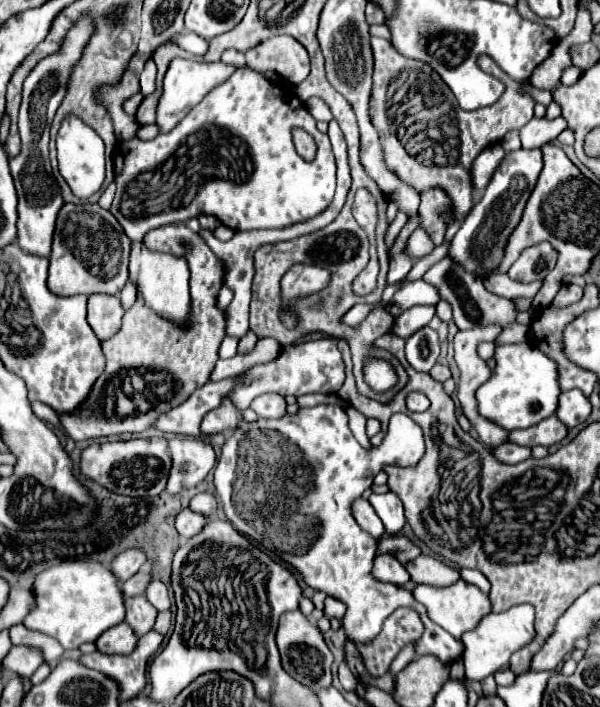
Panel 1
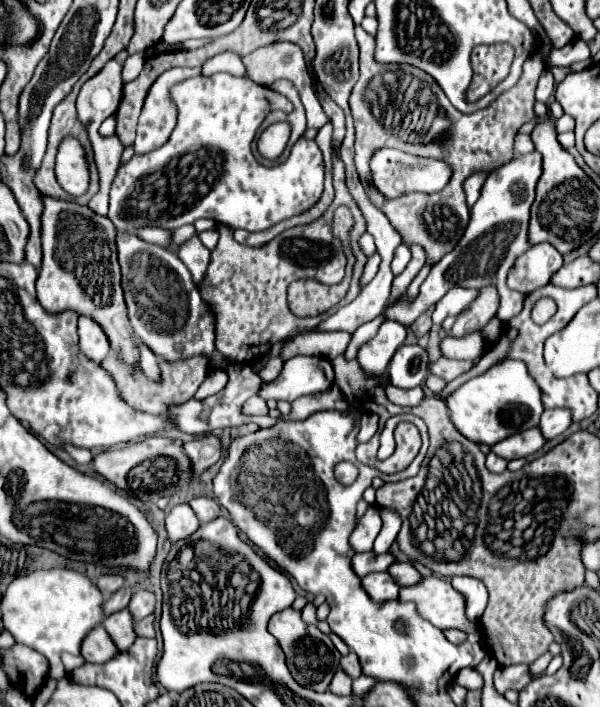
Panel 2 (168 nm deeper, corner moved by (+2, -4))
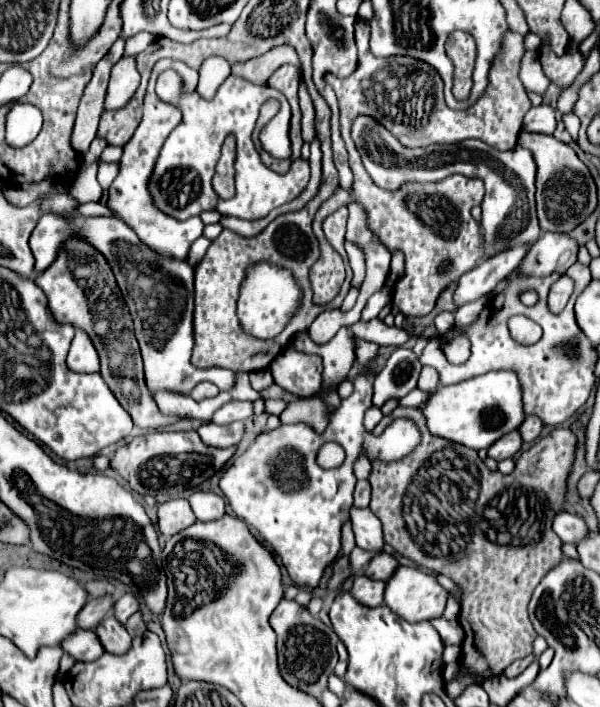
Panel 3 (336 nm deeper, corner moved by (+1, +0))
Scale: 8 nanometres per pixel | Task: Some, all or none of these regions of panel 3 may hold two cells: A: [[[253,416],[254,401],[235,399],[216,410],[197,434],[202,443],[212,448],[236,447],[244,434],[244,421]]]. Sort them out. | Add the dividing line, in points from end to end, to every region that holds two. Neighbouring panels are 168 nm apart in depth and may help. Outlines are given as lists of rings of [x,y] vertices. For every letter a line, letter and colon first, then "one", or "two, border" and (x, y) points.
A: two, border (209, 421), (219, 424), (237, 420), (243, 421)

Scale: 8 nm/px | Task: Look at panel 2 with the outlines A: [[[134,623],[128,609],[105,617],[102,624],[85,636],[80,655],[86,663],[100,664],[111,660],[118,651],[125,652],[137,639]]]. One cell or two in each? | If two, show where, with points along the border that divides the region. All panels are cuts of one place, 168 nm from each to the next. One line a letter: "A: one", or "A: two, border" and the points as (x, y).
A: two, border (102, 624), (107, 635), (118, 650)

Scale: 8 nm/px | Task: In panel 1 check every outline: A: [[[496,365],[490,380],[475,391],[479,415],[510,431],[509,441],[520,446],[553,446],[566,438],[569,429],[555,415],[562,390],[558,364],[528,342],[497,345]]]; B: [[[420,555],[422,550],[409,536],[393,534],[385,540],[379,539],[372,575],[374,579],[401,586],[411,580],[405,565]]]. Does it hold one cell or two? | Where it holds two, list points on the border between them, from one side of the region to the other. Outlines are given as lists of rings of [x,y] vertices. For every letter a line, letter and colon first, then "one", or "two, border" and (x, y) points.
A: two, border (554, 415), (549, 415), (530, 427), (516, 428), (510, 431)
B: two, border (377, 554), (389, 551), (405, 564)

